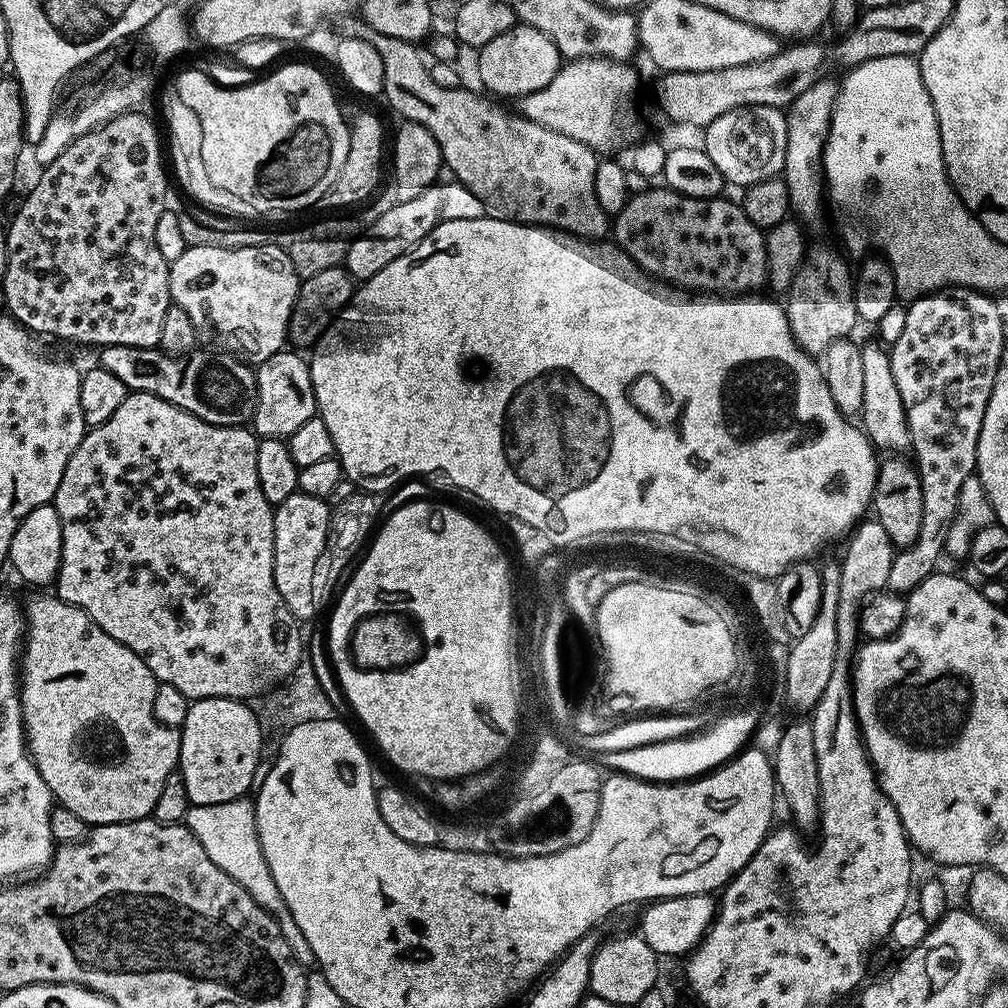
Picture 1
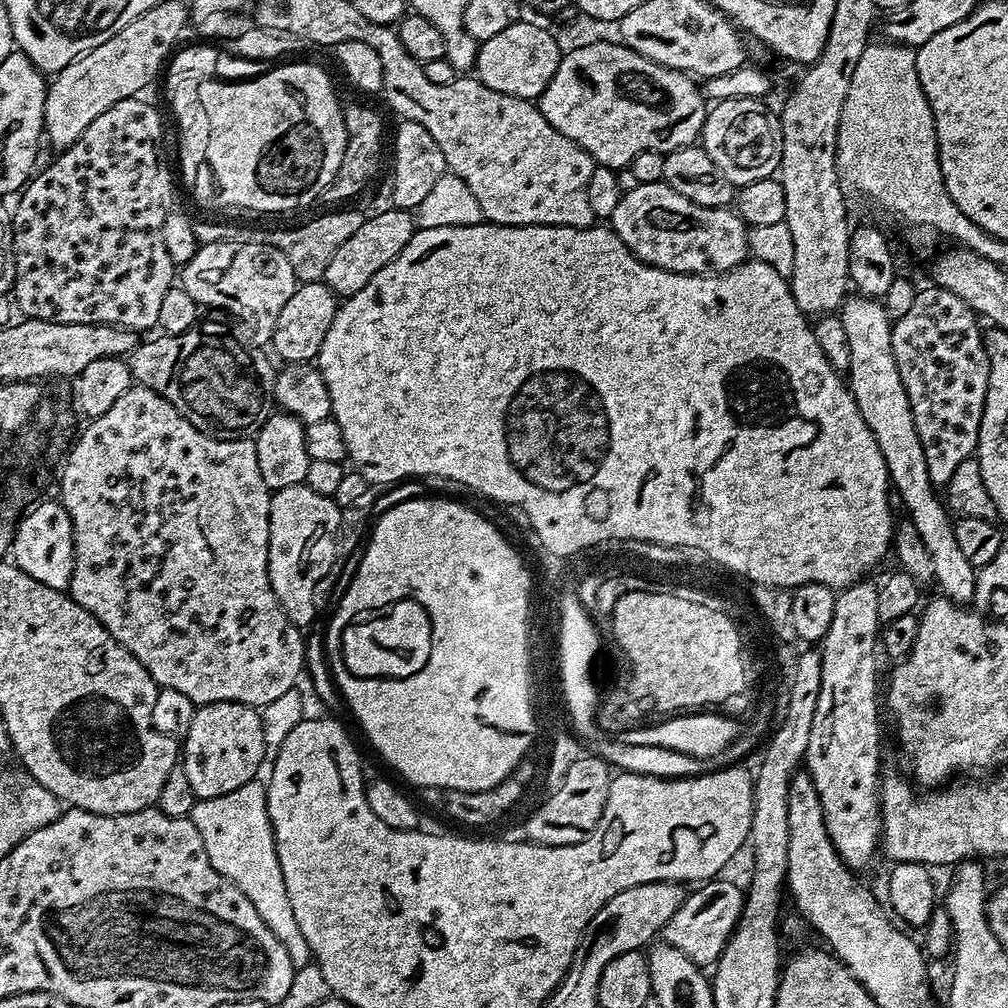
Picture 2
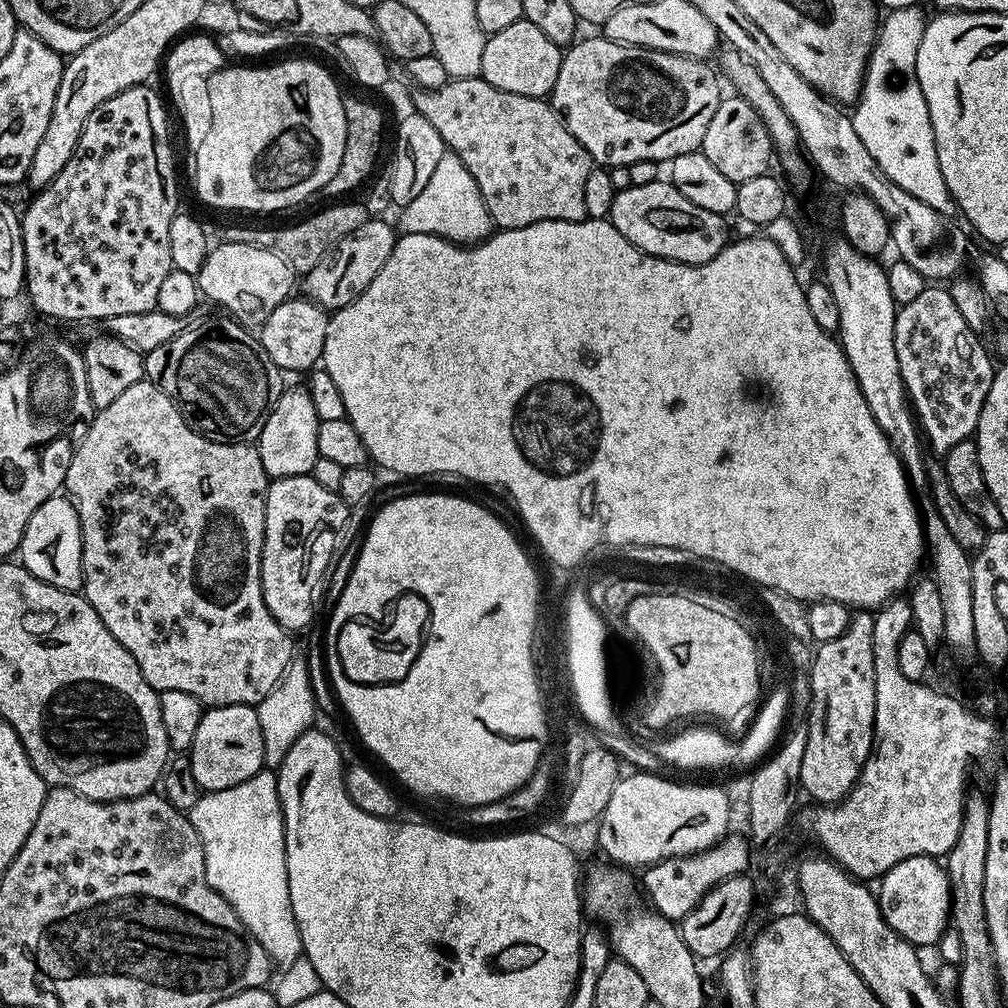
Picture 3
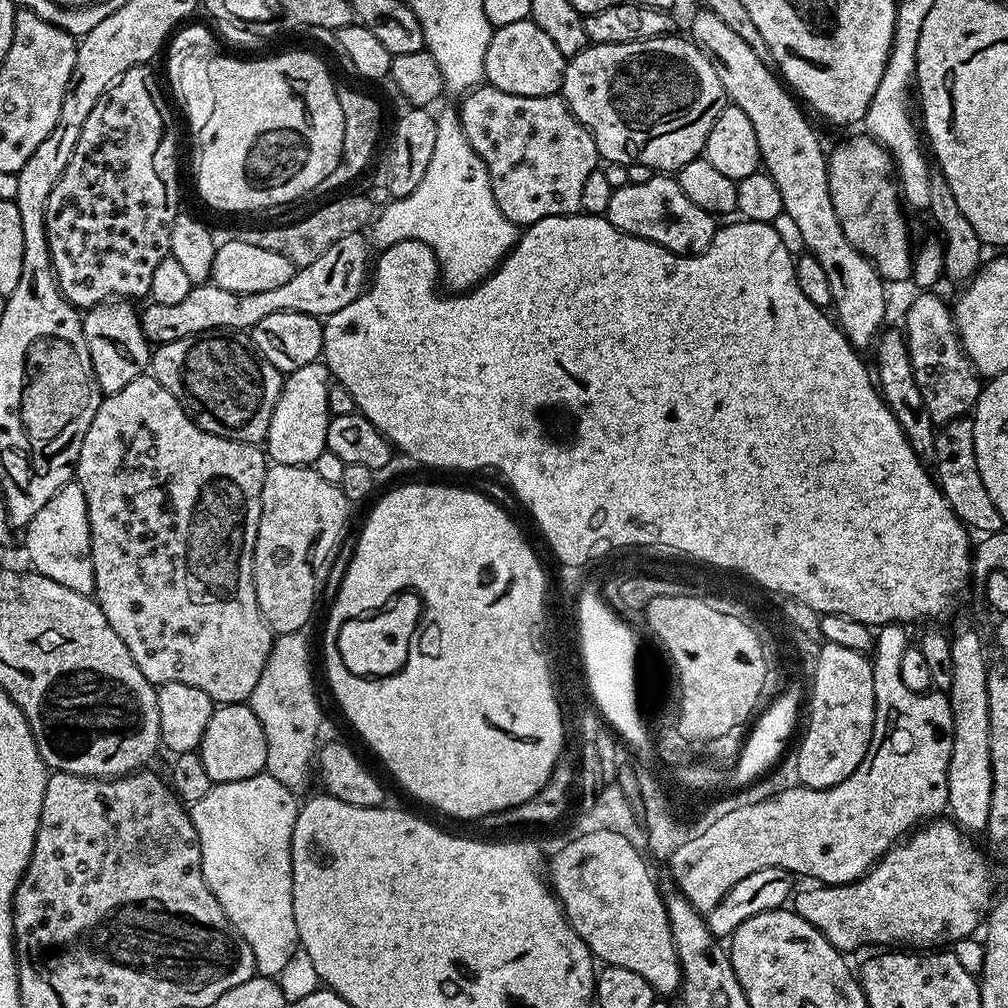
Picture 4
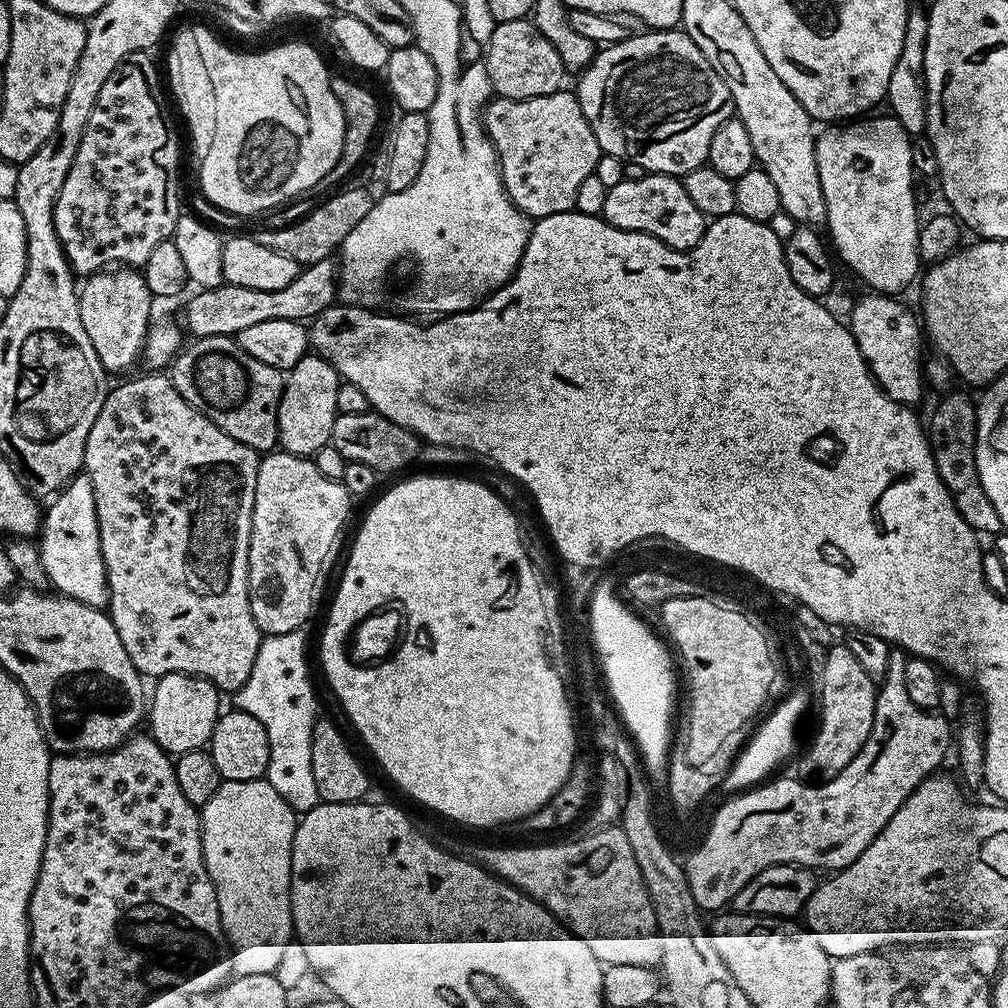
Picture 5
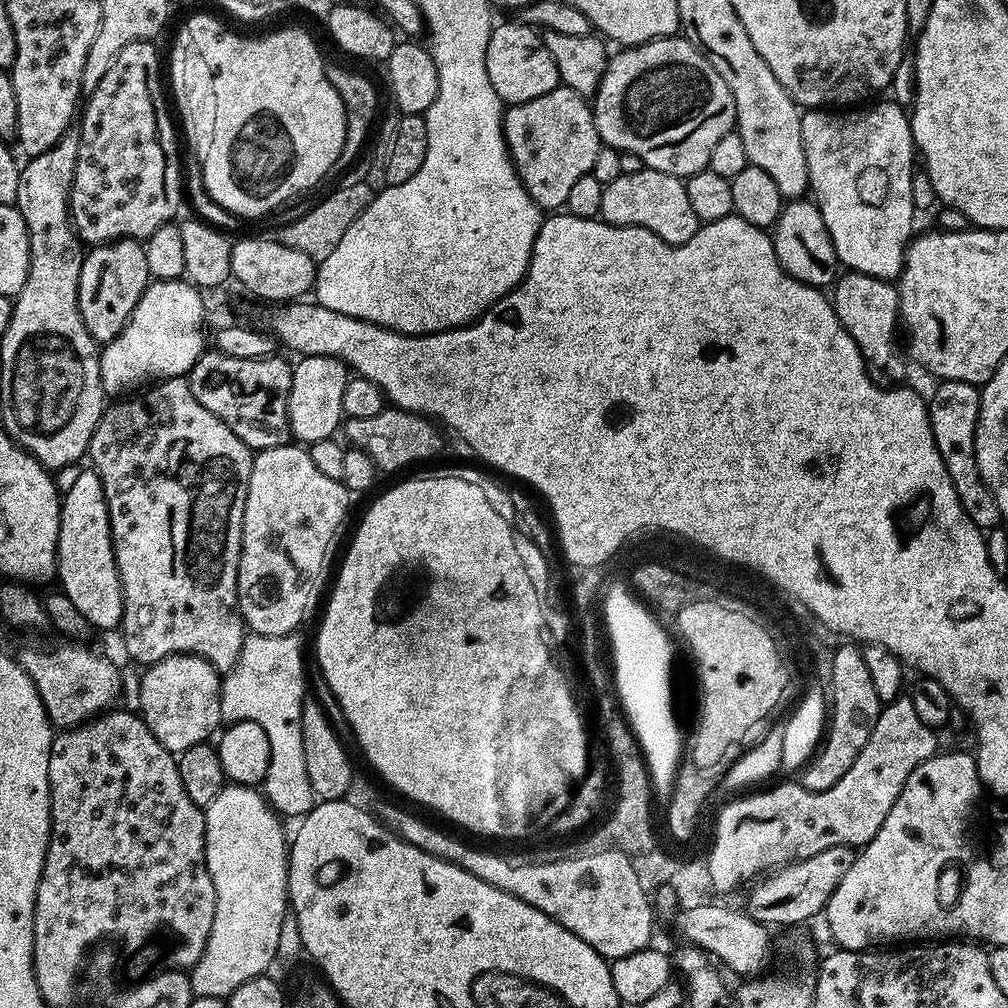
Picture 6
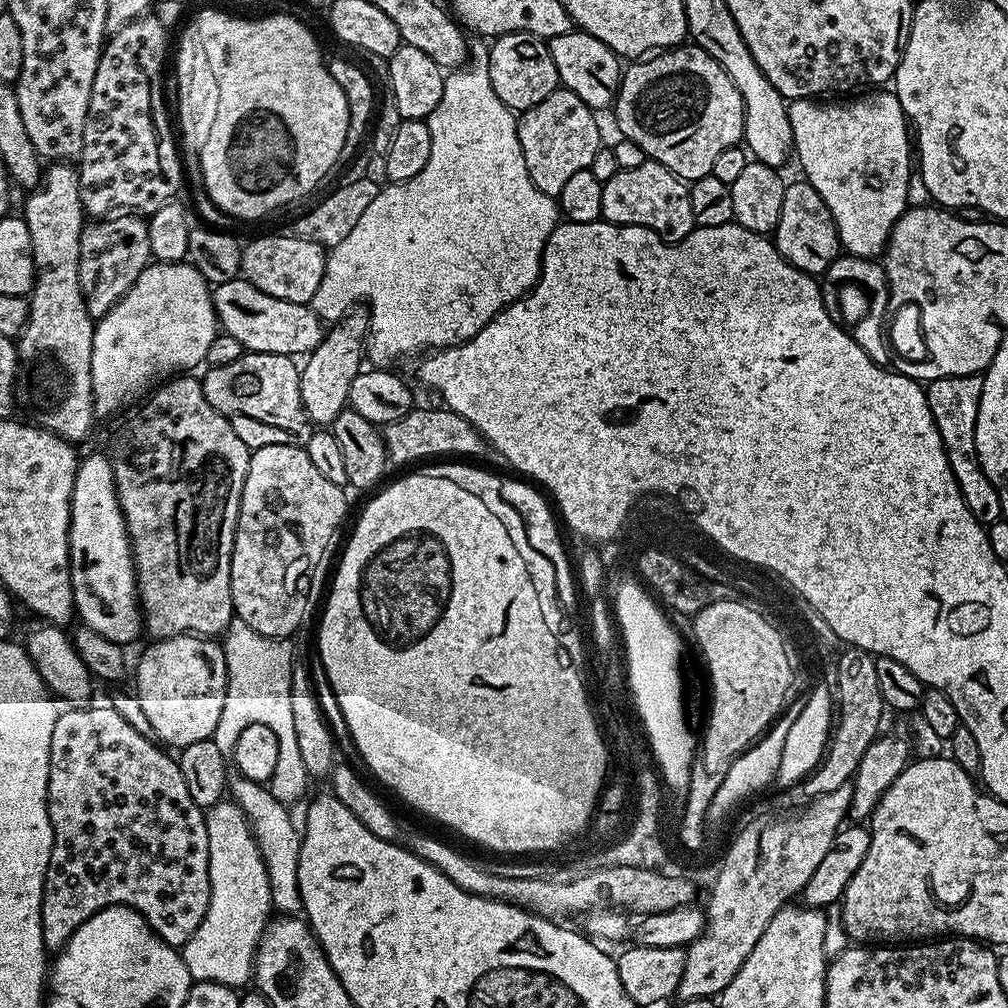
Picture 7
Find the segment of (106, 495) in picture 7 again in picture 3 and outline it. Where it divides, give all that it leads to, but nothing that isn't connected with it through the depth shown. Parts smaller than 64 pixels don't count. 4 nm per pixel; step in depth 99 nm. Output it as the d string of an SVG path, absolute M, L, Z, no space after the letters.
M57 494L46 498L46 502L42 502L42 506L30 514L30 522L26 522L18 549L18 560L26 570L30 570L30 574L34 574L34 578L50 586L58 586L63 592L81 591L84 583L82 530L78 510L67 495Z

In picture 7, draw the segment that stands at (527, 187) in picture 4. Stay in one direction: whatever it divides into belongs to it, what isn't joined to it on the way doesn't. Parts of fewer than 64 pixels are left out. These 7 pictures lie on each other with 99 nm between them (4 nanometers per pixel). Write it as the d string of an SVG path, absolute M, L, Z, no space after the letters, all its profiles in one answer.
M558 87L550 98L542 98L538 106L530 106L519 113L516 121L518 142L522 146L522 158L526 158L526 170L542 194L553 198L559 197L562 186L578 170L591 168L594 154L602 146L600 124L596 121L597 113L578 94L566 87Z

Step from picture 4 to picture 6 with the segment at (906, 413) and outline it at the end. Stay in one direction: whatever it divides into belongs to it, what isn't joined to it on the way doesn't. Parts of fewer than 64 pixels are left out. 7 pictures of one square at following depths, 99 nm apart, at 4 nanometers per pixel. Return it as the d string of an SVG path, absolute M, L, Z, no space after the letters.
M848 270L837 279L831 289L830 299L838 322L844 327L846 334L854 338L858 350L864 355L865 365L872 370L877 368L882 375L892 379L889 381L903 381L900 379L904 376L904 356L896 341L896 324L898 328L900 320L899 287L893 281Z

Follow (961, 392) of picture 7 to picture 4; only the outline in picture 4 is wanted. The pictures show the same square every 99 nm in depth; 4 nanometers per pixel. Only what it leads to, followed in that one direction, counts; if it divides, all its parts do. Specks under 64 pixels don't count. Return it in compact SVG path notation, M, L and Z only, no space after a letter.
M959 416L949 424L939 425L934 442L934 458L934 479L946 502L954 510L956 519L973 533L1005 531L1002 514L998 514L998 506L994 506L986 486L982 486L982 474L978 474L978 458L974 454L974 426L968 416Z

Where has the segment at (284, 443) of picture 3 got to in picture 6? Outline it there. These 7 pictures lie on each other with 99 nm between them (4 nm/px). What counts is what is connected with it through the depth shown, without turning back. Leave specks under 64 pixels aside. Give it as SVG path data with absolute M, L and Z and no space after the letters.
M300 356L297 361L292 369L288 399L288 425L292 428L292 436L304 446L319 440L331 440L342 424L342 394L350 379L350 369L334 356Z

